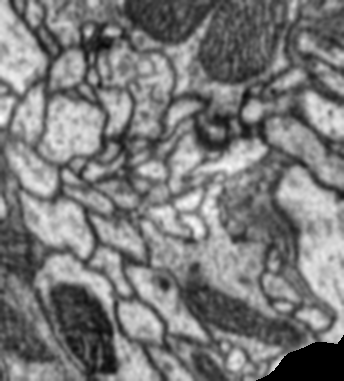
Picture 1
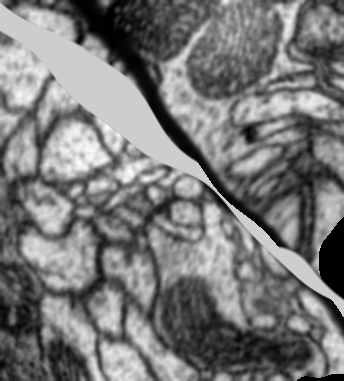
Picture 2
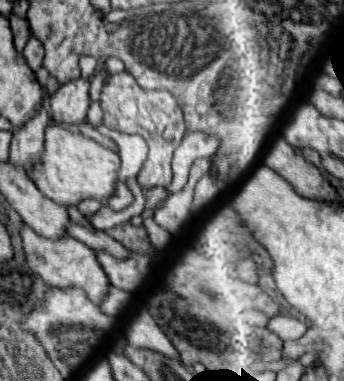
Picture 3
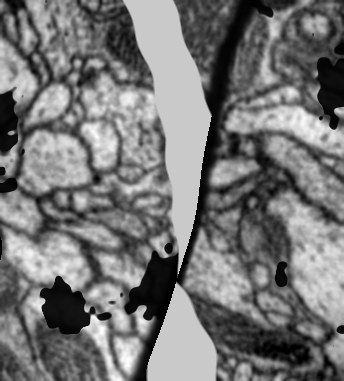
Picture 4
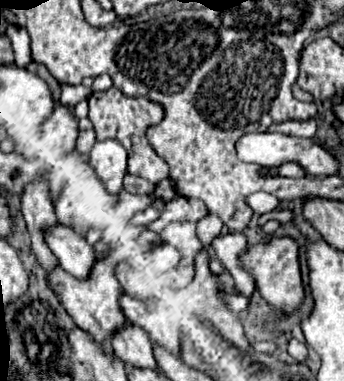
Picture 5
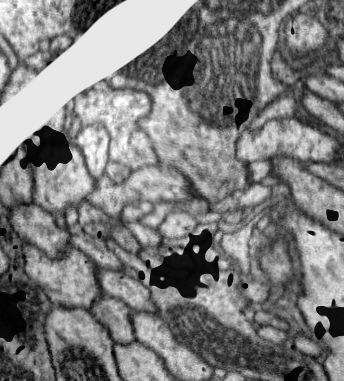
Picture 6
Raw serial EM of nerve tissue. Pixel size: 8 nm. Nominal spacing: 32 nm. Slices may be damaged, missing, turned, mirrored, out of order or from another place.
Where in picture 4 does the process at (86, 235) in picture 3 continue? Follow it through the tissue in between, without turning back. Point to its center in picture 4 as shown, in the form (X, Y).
(97, 235)

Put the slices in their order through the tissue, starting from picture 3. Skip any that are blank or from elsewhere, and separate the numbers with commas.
3, 1, 4, 6, 2, 5

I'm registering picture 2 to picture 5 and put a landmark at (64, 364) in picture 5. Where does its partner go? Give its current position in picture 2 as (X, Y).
(38, 332)

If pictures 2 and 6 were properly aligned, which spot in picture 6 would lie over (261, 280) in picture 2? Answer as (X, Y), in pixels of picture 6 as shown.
(262, 297)

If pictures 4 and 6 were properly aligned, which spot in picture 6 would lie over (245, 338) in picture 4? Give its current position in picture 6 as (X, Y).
(234, 352)

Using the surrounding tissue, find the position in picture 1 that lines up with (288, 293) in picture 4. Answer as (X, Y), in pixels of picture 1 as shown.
(294, 278)

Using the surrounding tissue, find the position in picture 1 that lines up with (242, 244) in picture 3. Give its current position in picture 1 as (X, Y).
(275, 238)

